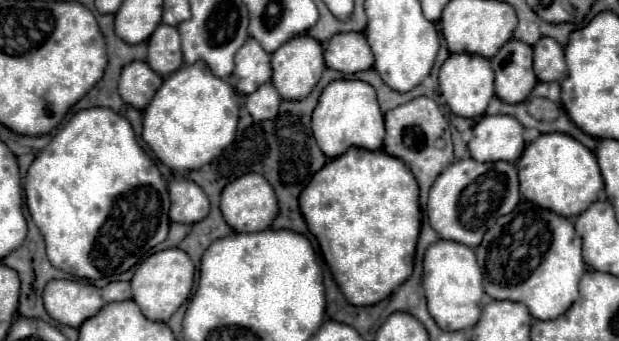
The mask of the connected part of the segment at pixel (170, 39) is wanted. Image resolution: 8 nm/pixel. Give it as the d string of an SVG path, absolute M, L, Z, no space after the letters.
M161 23L147 43L149 43L147 63L155 73L161 73L161 77L167 77L169 73L177 71L183 65L181 37L177 27Z

